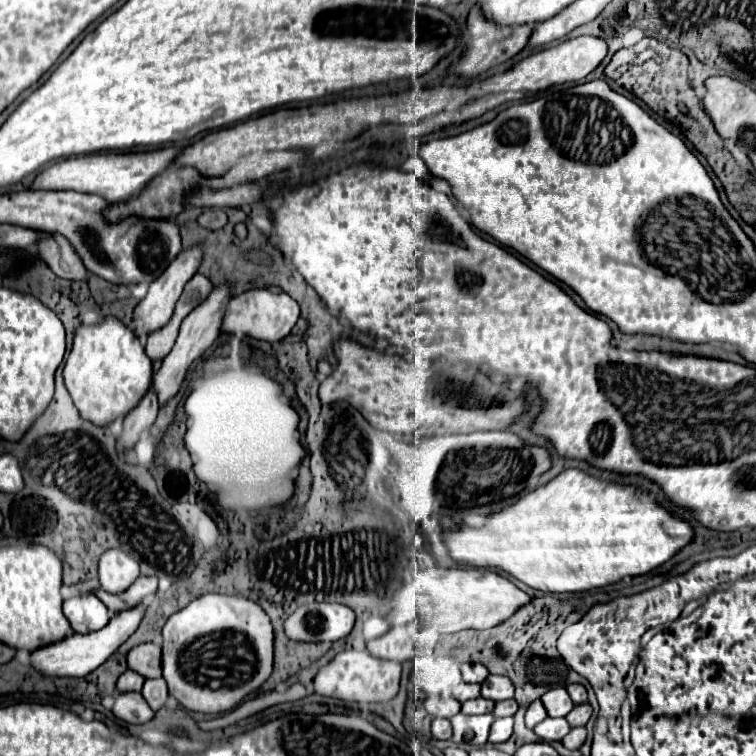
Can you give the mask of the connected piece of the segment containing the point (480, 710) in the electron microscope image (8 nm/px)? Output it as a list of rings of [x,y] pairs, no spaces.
[[[479,696],[479,698],[467,700],[461,706],[461,712],[463,714],[489,714],[489,712],[493,712],[493,708],[495,708],[495,702],[493,700],[487,700],[487,698]]]

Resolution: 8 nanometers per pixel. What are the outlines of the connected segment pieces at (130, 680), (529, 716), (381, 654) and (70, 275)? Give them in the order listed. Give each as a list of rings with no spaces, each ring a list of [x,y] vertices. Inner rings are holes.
[[[127,670],[125,674],[121,674],[121,678],[117,680],[117,692],[141,692],[141,686],[143,686],[145,678],[141,678],[139,674]]]
[[[535,700],[531,706],[529,706],[529,710],[527,710],[527,714],[525,714],[525,724],[527,724],[527,728],[535,728],[539,722],[543,722],[547,718],[547,710],[545,710],[545,706],[543,706],[543,702],[541,700]]]
[[[395,626],[387,634],[369,640],[367,650],[375,658],[385,658],[393,662],[407,662],[407,660],[413,660],[415,656],[413,638],[409,636],[405,626]]]
[[[51,234],[49,238],[41,238],[37,242],[39,256],[47,262],[47,266],[65,280],[81,280],[87,282],[89,272],[83,266],[79,254],[73,250],[73,246],[59,234]]]

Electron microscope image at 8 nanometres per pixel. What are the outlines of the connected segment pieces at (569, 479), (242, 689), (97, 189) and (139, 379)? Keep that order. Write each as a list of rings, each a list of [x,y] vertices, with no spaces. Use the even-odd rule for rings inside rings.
[[[565,470],[549,484],[529,492],[517,504],[491,514],[483,528],[461,526],[457,532],[443,532],[443,540],[455,562],[475,568],[499,568],[523,584],[541,592],[583,592],[615,584],[625,576],[641,576],[693,542],[693,528],[679,516],[673,516],[653,492],[631,484],[601,480],[581,470]]]
[[[203,594],[163,626],[163,678],[169,694],[193,712],[233,710],[273,672],[273,626],[265,610],[241,596]]]
[[[165,148],[157,152],[147,152],[147,154],[87,154],[79,158],[67,158],[39,172],[31,182],[29,190],[73,190],[81,194],[95,194],[95,196],[101,196],[103,200],[107,198],[109,202],[125,202],[133,194],[139,194],[157,174],[161,174],[179,152],[181,148]]]
[[[107,316],[97,326],[83,324],[77,328],[63,376],[79,416],[95,426],[107,426],[115,418],[125,418],[147,394],[153,364],[133,330],[123,326],[117,318]]]

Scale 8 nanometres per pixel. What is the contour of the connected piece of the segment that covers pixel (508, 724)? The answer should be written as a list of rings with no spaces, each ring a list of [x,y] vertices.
[[[495,718],[493,726],[491,726],[491,734],[489,734],[489,742],[491,744],[499,744],[499,742],[507,742],[513,734],[513,718]]]

